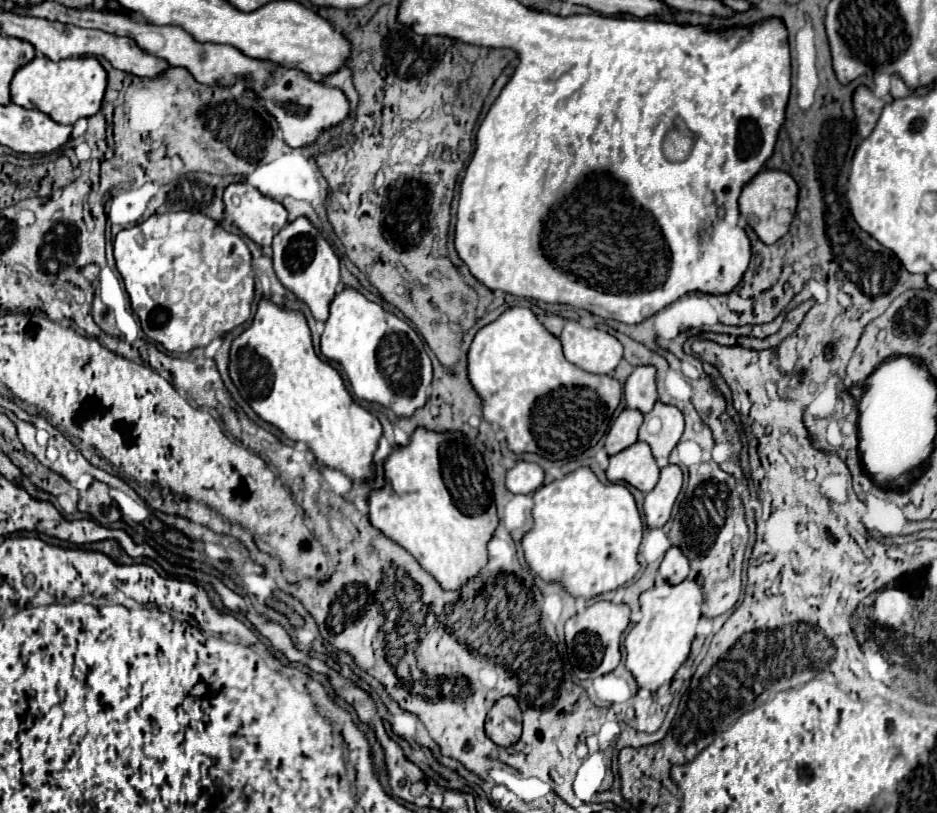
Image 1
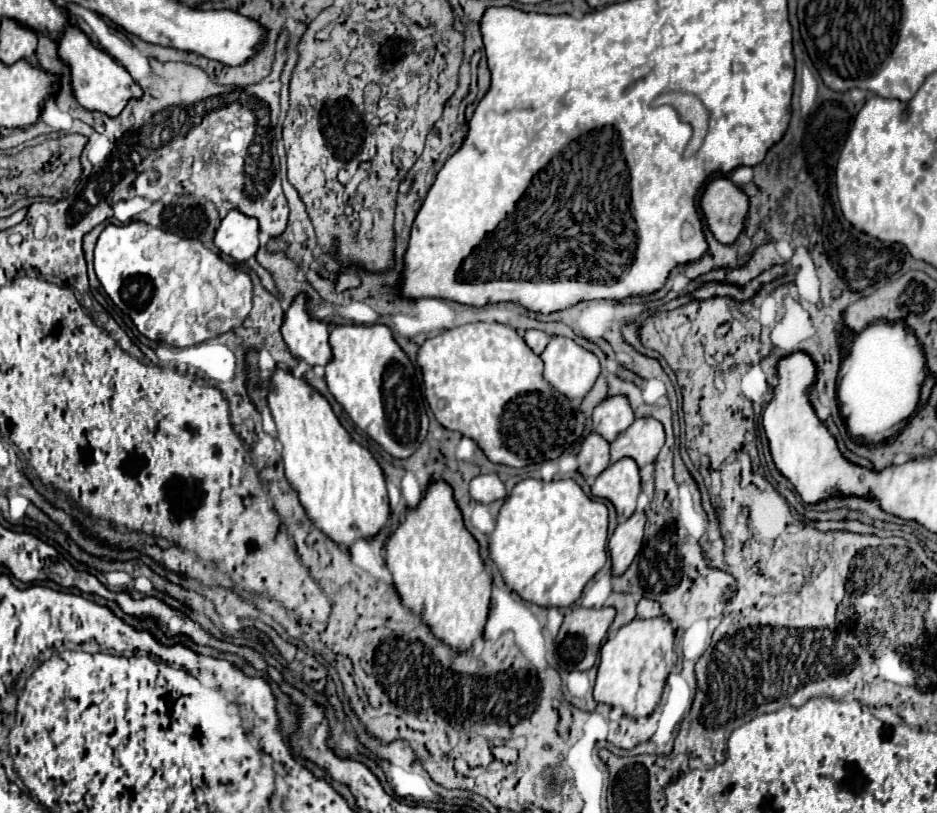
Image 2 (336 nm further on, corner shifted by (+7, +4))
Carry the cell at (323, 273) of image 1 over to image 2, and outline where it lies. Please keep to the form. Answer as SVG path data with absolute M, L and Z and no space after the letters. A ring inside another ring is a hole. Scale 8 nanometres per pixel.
M306 294L294 298L284 314L282 336L294 358L310 366L326 366L332 360L328 344L328 324L312 320L306 312Z

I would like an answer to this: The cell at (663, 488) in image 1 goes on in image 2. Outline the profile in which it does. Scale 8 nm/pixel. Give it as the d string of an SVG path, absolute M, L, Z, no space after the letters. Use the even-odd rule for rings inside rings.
M634 514L616 526L614 534L608 540L612 576L622 576L622 572L626 572L626 568L632 564L632 560L638 554L640 544L642 544L644 524L646 524L646 516Z

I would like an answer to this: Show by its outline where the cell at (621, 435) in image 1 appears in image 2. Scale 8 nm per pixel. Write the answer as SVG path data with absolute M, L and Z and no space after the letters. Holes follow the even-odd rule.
M592 432L584 438L576 458L578 458L578 472L586 478L596 478L610 464L610 444L602 436Z

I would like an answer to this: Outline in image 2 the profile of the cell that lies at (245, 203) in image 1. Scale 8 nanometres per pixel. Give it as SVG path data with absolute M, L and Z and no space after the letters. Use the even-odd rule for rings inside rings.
M230 210L216 230L214 244L236 262L252 258L258 252L258 220L244 216L238 210Z

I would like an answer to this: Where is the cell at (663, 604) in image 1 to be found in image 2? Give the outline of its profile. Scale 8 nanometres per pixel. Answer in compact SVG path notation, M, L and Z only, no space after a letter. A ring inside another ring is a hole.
M634 618L608 638L600 650L600 664L594 686L594 700L620 708L630 718L648 716L660 702L666 678L676 662L674 630L664 618Z

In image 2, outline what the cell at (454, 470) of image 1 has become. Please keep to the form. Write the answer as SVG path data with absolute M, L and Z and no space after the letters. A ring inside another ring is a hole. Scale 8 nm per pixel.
M430 482L418 508L406 512L406 518L386 542L386 564L394 576L402 604L408 606L418 618L422 618L422 622L432 630L434 638L452 646L456 652L470 650L474 640L484 632L492 586L478 554L478 542L464 528L462 514L452 496L452 488L446 482Z

